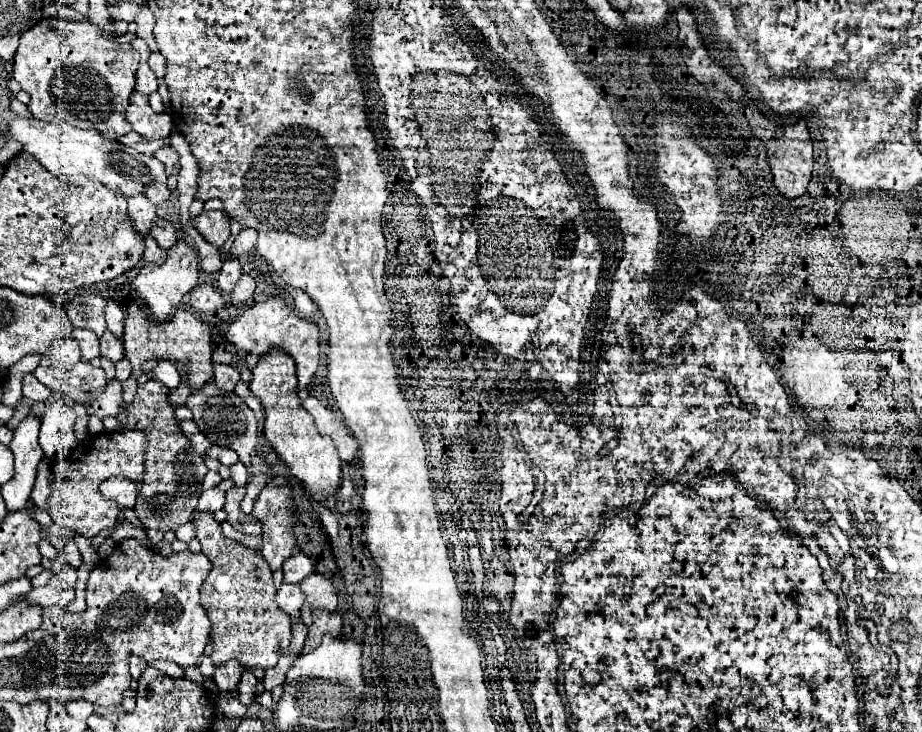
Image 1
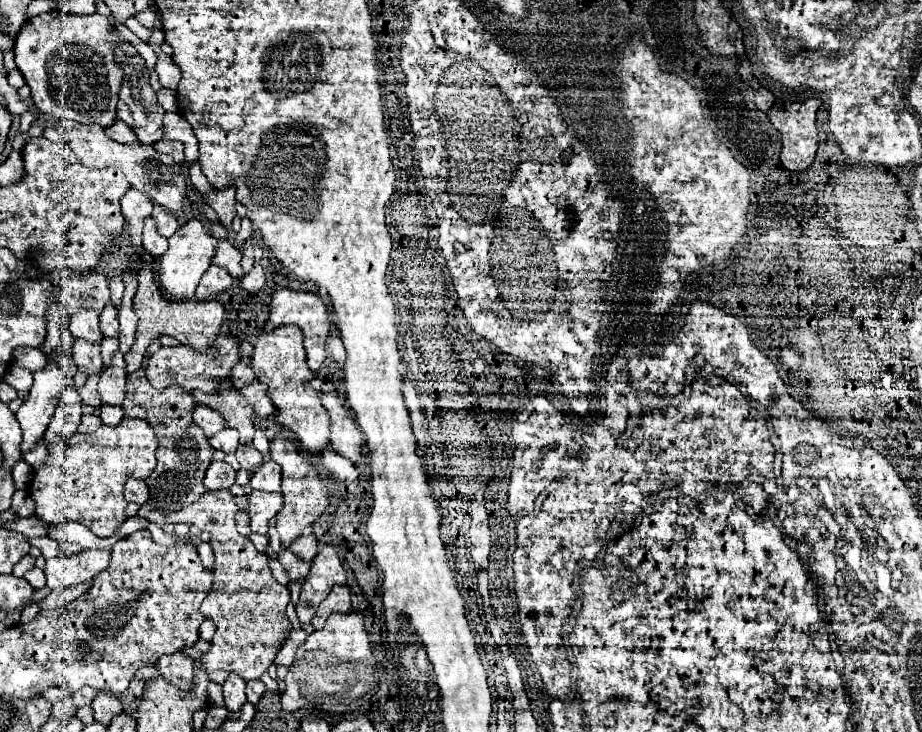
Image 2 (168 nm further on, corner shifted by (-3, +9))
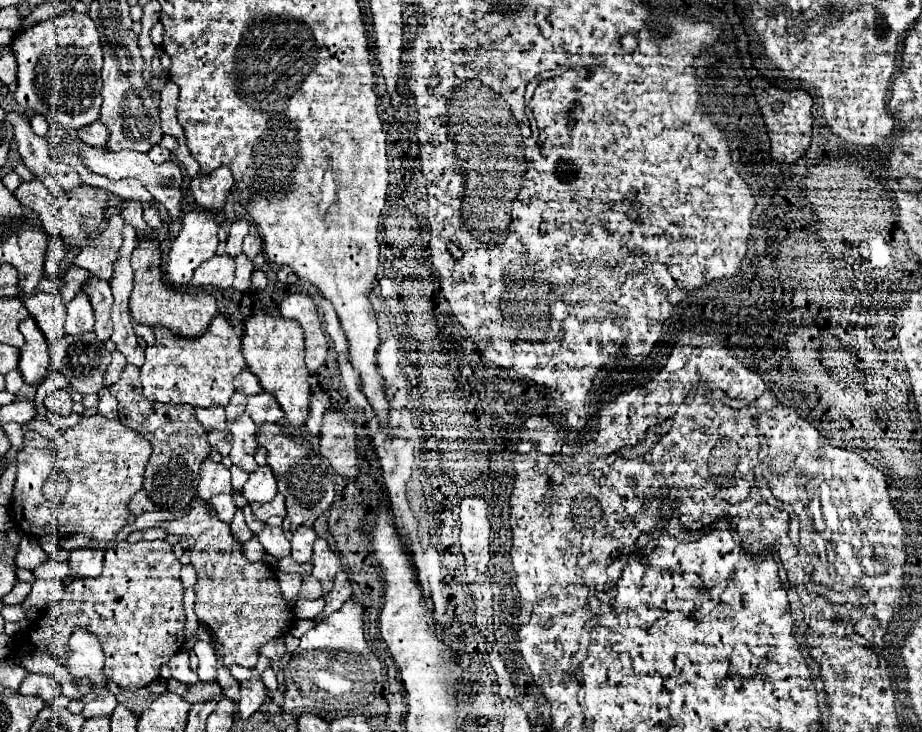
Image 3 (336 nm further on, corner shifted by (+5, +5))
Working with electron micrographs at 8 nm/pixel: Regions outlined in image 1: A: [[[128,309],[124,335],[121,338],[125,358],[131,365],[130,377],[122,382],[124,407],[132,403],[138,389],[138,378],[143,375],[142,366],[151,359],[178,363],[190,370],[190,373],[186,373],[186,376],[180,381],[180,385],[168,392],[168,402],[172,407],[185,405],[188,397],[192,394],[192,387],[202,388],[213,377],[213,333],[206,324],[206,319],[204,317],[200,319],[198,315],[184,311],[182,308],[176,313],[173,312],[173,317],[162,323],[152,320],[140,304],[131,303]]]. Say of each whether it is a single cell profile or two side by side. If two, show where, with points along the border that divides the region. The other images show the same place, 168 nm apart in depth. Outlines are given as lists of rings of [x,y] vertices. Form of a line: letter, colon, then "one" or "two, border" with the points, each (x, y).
A: one

